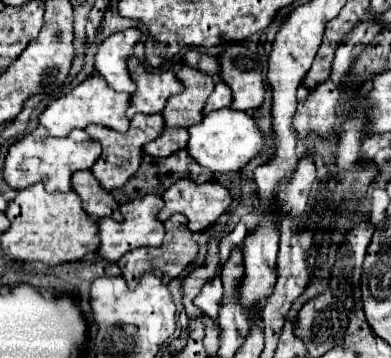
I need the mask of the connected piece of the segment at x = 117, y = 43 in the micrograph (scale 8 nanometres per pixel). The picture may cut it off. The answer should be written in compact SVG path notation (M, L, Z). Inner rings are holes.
M129 28L125 32L117 32L109 36L103 44L99 44L95 56L95 70L107 80L113 90L119 92L135 92L135 82L127 70L127 58L133 54L133 46L141 40L141 30Z

